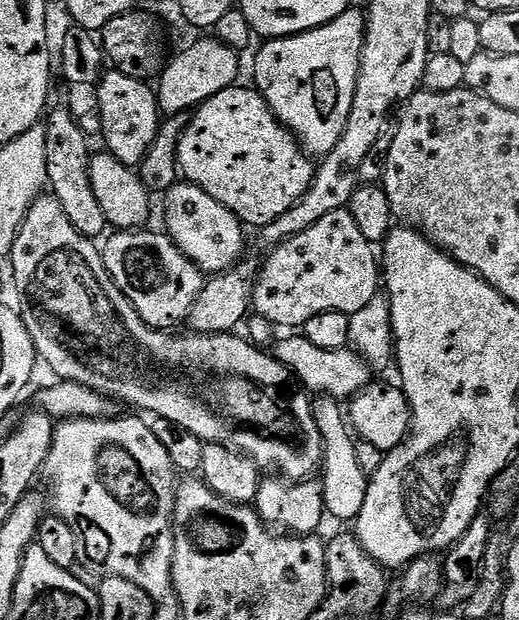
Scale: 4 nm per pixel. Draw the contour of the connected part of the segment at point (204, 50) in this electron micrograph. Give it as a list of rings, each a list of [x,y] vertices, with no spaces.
[[[217,38],[198,40],[183,52],[169,57],[156,80],[158,106],[167,117],[197,109],[208,98],[235,87],[238,80],[239,53]]]

